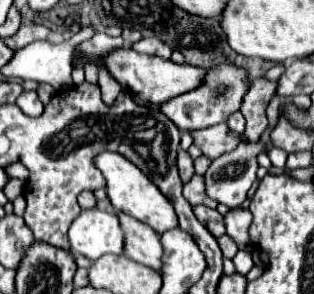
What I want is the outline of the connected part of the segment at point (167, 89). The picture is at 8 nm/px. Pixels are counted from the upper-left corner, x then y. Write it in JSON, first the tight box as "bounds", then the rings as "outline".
{"bounds":[102,48,208,104],"outline":[[[120,48],[114,50],[108,58],[102,60],[110,74],[120,82],[122,88],[128,88],[132,94],[136,94],[138,98],[150,102],[150,104],[164,104],[170,98],[176,98],[180,94],[186,94],[190,90],[196,90],[198,86],[202,86],[208,68],[202,66],[190,66],[190,64],[176,64],[172,60],[164,60],[160,56],[146,56],[146,54],[138,54],[132,48]]]}

